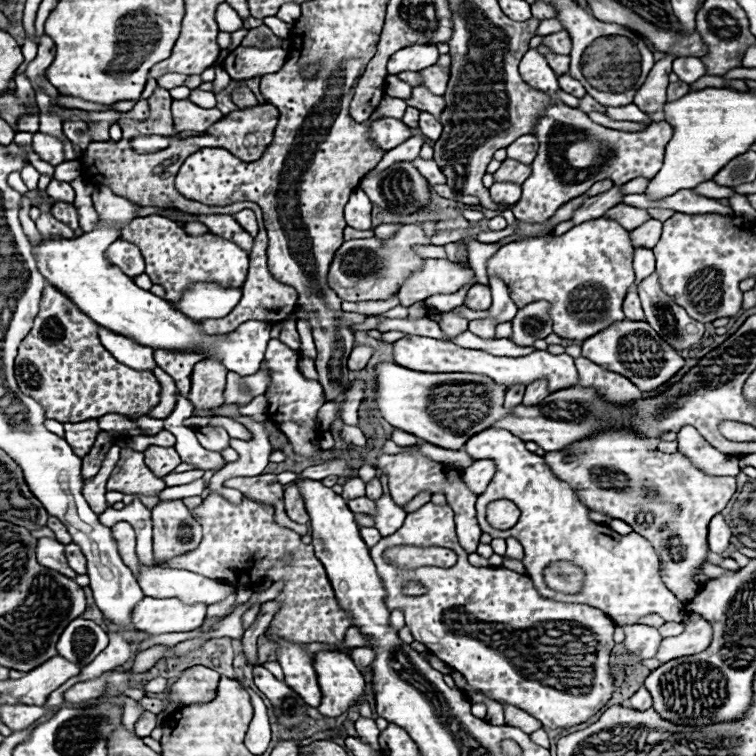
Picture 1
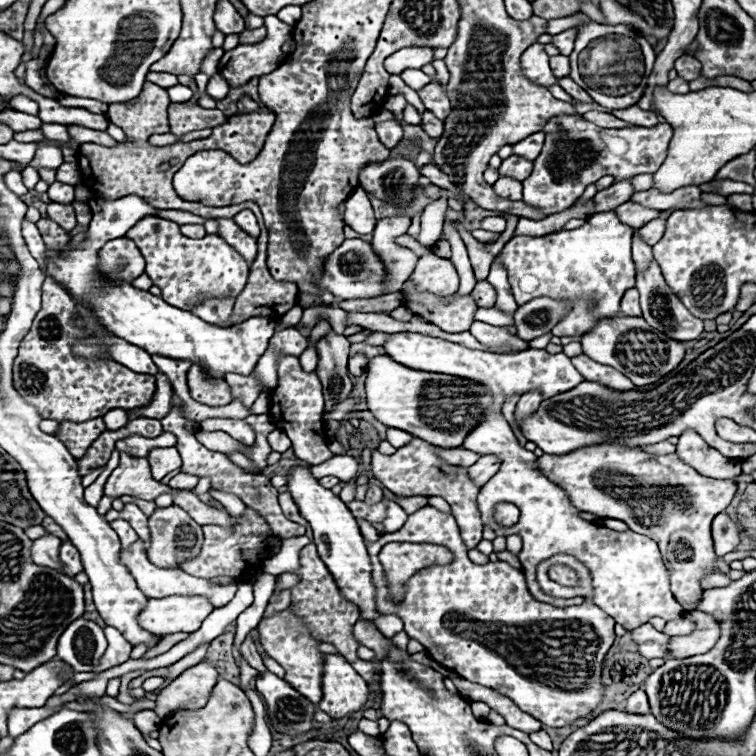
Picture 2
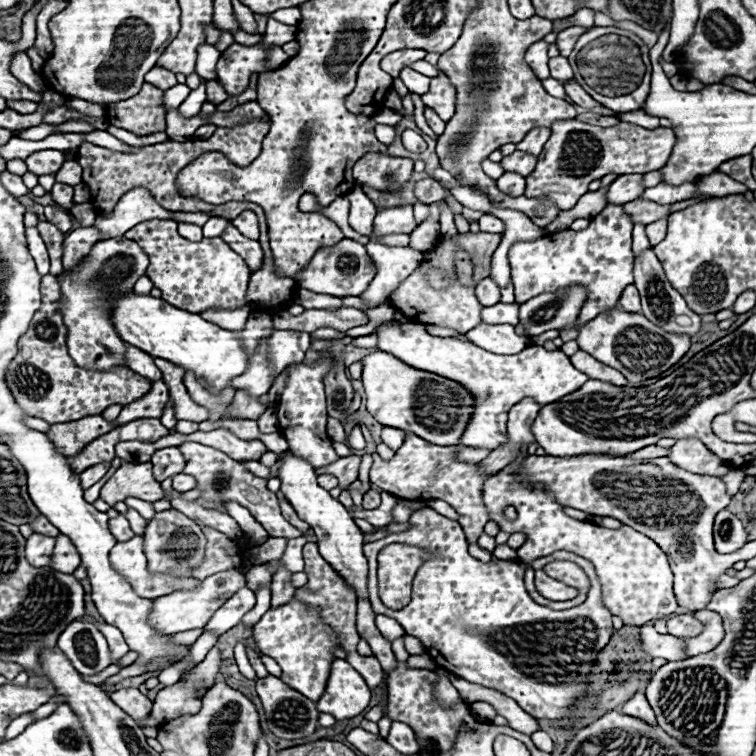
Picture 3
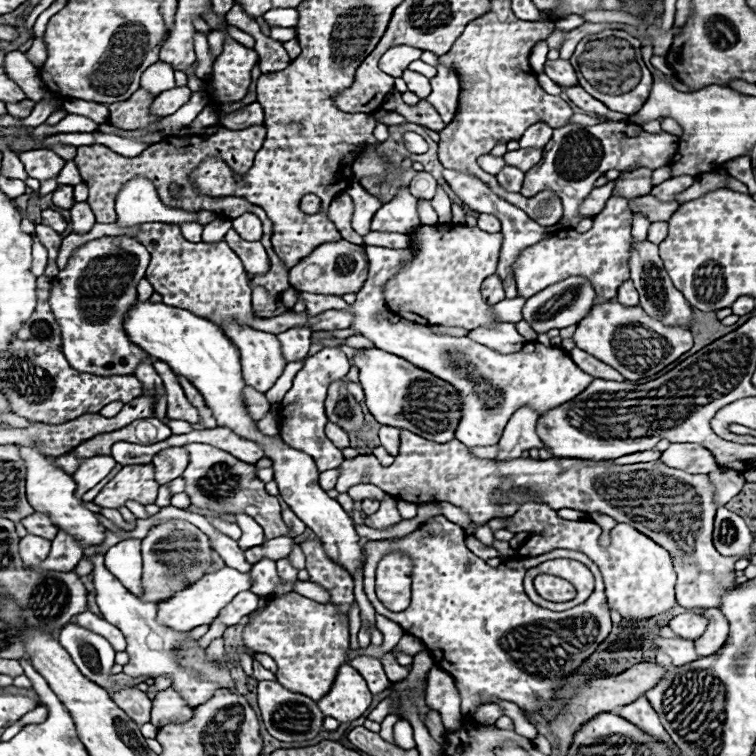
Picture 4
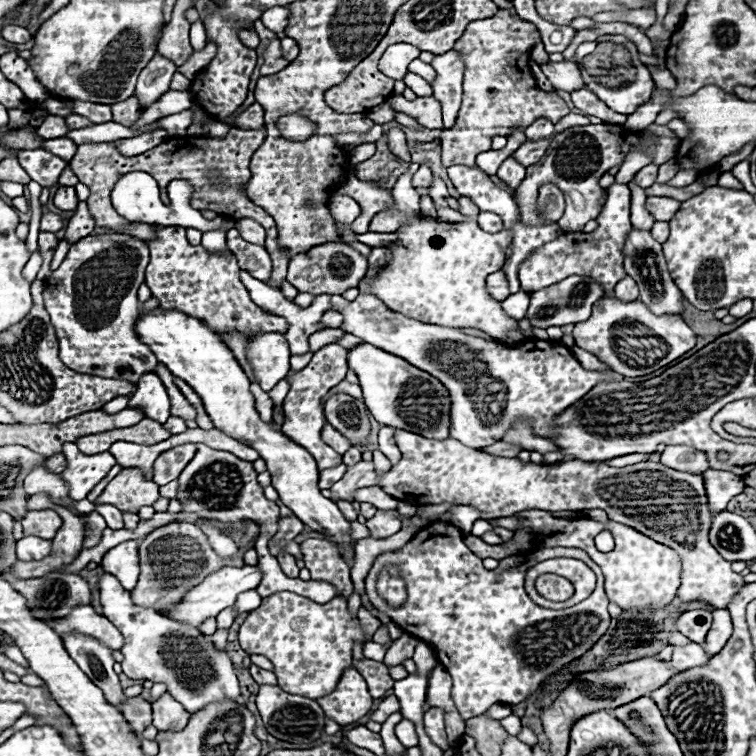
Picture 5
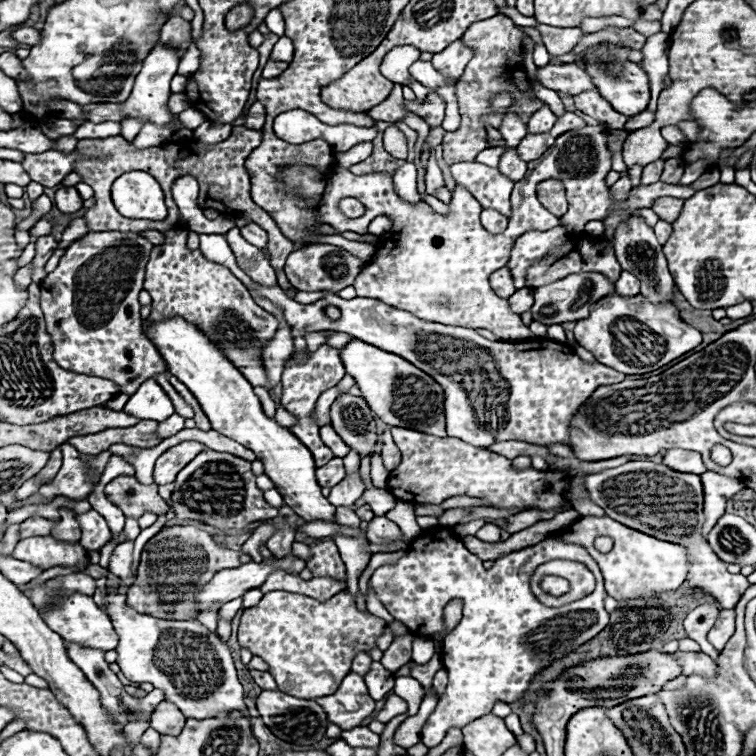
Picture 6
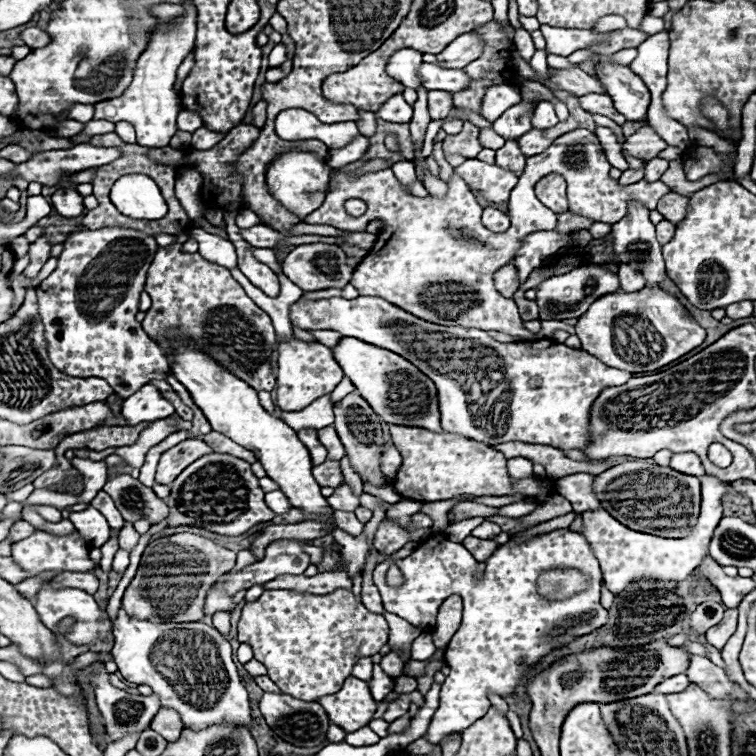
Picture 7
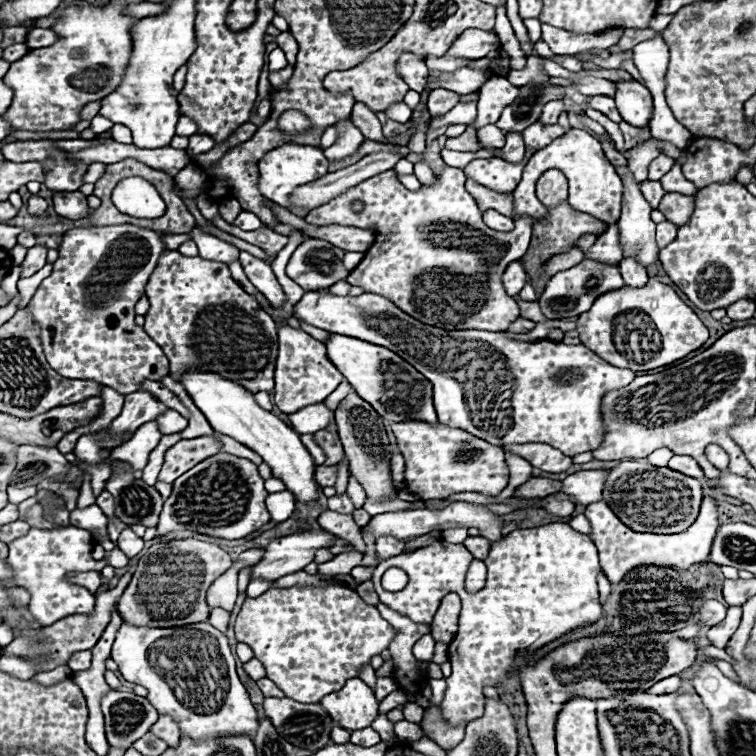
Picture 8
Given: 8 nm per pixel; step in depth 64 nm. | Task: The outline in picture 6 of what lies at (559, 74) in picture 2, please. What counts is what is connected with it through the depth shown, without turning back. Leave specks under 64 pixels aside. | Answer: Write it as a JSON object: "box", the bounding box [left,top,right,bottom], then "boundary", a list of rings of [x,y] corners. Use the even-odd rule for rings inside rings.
{"box":[538,62,592,94],"boundary":[[[574,62],[572,64],[548,64],[544,68],[538,68],[540,82],[556,92],[566,92],[566,94],[580,94],[584,90],[592,90],[590,76],[578,68]]]}

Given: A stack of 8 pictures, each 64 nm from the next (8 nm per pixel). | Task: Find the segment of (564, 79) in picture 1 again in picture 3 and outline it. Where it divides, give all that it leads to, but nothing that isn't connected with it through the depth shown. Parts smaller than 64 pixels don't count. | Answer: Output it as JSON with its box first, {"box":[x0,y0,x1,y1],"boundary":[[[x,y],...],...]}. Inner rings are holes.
{"box":[562,80,598,108],"boundary":[[[568,80],[568,82],[562,82],[562,86],[564,86],[564,90],[566,90],[566,94],[572,98],[572,102],[574,104],[578,104],[578,106],[584,106],[584,108],[594,108],[594,106],[598,106],[598,102],[592,98],[592,96],[588,96],[574,80]]]}

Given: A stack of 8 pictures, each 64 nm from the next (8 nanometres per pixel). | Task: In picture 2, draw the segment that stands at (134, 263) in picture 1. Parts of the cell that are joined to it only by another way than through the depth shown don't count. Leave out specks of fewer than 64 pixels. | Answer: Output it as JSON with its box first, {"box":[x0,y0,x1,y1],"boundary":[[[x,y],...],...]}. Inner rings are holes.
{"box":[100,240,144,282],"boundary":[[[110,240],[100,250],[100,272],[116,280],[132,282],[144,274],[144,258],[132,240]]]}

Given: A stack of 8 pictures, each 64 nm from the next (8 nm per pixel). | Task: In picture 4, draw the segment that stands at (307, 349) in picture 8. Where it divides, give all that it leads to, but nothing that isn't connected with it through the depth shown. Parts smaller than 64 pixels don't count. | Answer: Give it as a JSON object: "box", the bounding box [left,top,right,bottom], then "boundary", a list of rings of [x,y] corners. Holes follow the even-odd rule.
{"box":[280,348,348,472],"boundary":[[[322,348],[318,354],[306,358],[302,370],[294,376],[292,388],[286,392],[282,400],[282,424],[280,424],[280,436],[286,444],[292,448],[298,448],[300,452],[306,452],[308,456],[314,458],[316,466],[320,472],[338,468],[344,460],[342,452],[326,440],[324,426],[328,422],[326,410],[324,410],[324,400],[326,400],[326,388],[332,380],[344,378],[348,374],[348,358],[342,354],[340,348]]]}

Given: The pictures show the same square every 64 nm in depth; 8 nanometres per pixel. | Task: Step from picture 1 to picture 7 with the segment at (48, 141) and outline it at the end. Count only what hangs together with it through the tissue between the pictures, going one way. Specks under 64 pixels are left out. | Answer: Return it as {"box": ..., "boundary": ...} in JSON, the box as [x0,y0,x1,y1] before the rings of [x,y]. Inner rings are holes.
{"box":[14,144,120,186],"boundary":[[[76,144],[70,150],[48,150],[32,156],[16,166],[14,176],[20,176],[28,182],[40,182],[42,186],[54,186],[58,176],[66,176],[66,172],[74,174],[92,166],[110,164],[120,156],[118,148],[98,148],[88,144]]]}

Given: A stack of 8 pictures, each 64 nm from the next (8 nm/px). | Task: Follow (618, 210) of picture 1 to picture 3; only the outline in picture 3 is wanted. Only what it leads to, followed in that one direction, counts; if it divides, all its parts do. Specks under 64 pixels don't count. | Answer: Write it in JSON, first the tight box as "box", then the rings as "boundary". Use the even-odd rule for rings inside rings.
{"box":[622,200,668,224],"boundary":[[[632,200],[622,206],[634,224],[650,224],[668,216],[668,206],[658,206],[648,200]]]}

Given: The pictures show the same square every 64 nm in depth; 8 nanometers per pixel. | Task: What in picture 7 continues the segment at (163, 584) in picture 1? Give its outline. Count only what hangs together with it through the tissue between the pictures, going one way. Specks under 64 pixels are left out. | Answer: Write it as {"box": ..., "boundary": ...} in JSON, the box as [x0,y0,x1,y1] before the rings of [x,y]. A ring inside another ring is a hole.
{"box":[112,548,130,574],"boundary":[[[120,548],[120,550],[118,550],[114,556],[112,570],[120,574],[124,574],[124,572],[126,572],[126,568],[128,568],[128,564],[130,564],[130,558],[128,558],[128,550]]]}

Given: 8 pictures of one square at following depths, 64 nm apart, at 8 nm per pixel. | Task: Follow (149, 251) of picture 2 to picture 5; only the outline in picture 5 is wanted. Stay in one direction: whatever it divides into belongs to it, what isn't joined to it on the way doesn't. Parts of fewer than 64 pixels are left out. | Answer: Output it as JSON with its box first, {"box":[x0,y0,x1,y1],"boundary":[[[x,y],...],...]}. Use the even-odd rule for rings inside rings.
{"box":[146,226,344,378],"boundary":[[[152,226],[154,240],[148,240],[150,264],[146,268],[146,284],[152,294],[160,300],[164,310],[182,310],[190,316],[198,316],[212,330],[220,332],[220,338],[234,352],[236,360],[252,378],[252,370],[246,364],[246,332],[286,332],[288,320],[282,316],[266,316],[252,300],[246,286],[240,280],[240,266],[232,252],[228,254],[210,254],[202,246],[192,246],[186,240],[184,228],[180,226]],[[328,310],[328,312],[324,312],[324,316],[322,316],[322,326],[324,326],[324,328],[340,328],[340,326],[342,326],[342,320],[344,320],[344,316],[342,316],[340,312]]]}

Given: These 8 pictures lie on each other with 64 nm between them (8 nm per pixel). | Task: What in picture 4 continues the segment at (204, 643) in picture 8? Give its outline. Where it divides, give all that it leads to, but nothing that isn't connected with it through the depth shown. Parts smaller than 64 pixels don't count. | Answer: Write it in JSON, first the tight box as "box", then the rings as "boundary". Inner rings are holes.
{"box":[88,552,234,706],"boundary":[[[104,552],[94,554],[88,558],[88,562],[94,564],[94,588],[96,588],[96,604],[106,620],[120,628],[126,636],[128,648],[126,652],[130,654],[130,662],[124,666],[124,674],[138,678],[138,676],[162,676],[170,674],[172,676],[172,688],[182,694],[182,698],[190,706],[198,706],[206,702],[216,688],[230,688],[234,690],[234,682],[230,678],[230,672],[220,664],[210,664],[206,660],[204,650],[198,648],[196,640],[186,640],[186,632],[174,632],[172,628],[160,626],[156,622],[156,606],[138,600],[128,588],[122,586],[122,582],[110,574],[104,566]]]}

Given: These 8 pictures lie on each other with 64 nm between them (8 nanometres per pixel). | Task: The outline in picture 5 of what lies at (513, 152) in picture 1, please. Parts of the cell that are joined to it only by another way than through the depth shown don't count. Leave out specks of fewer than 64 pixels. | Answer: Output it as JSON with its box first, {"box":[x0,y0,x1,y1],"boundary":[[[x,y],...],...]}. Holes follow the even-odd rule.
{"box":[526,118,554,140],"boundary":[[[538,118],[536,122],[532,122],[528,128],[526,128],[526,140],[544,140],[544,138],[550,138],[554,134],[554,124],[546,118]]]}

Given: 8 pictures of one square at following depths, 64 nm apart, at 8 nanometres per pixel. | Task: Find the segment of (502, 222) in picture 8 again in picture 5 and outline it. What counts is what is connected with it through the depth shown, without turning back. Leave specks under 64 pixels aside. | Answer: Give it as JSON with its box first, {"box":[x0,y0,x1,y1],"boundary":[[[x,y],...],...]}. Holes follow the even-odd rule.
{"box":[478,212,502,232],"boundary":[[[480,212],[478,224],[486,232],[500,232],[502,230],[502,218],[498,214],[492,214],[492,212]]]}

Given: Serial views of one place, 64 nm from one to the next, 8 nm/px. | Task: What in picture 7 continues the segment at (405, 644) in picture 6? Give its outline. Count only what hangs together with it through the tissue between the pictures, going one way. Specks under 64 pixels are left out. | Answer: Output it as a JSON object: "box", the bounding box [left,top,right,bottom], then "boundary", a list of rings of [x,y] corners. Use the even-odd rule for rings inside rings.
{"box":[380,652,404,678],"boundary":[[[388,652],[386,656],[382,656],[382,662],[380,662],[382,670],[394,678],[398,678],[402,674],[402,668],[404,668],[404,656],[400,652]]]}

